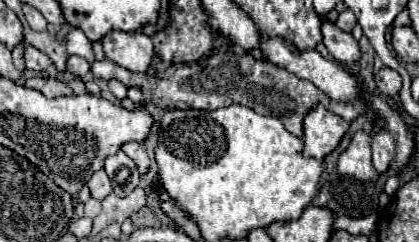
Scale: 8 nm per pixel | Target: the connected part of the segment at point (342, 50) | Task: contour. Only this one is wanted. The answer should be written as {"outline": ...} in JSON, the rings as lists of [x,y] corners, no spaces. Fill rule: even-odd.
{"outline":[[[323,21],[323,43],[329,49],[331,57],[339,63],[355,63],[361,59],[361,49],[359,43],[353,39],[351,33],[339,31],[339,27],[335,23]]]}

